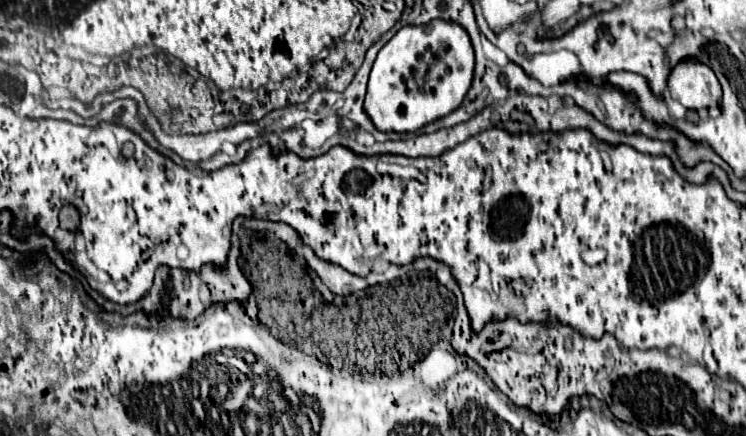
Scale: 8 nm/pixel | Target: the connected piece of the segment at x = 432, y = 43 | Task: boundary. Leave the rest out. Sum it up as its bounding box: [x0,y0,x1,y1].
[365,19,475,133]

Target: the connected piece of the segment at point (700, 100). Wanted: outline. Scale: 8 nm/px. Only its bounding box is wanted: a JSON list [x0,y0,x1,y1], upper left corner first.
[667,57,721,109]

